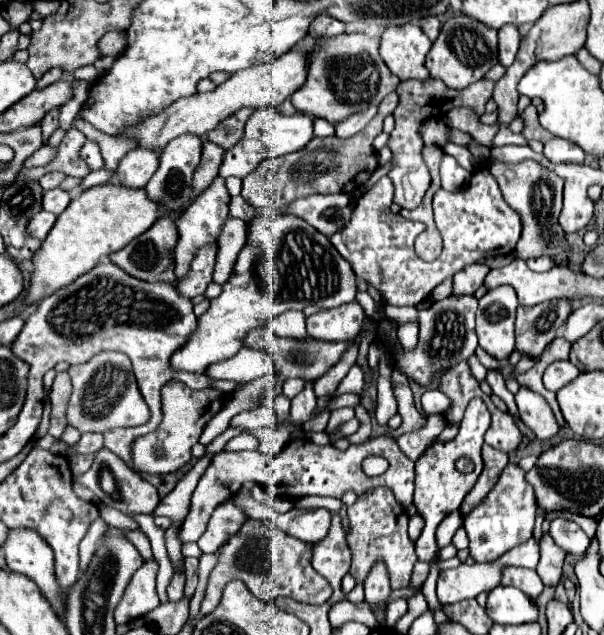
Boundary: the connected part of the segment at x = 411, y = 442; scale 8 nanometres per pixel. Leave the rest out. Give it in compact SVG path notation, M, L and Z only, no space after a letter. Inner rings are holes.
M432 414L426 418L426 424L422 428L402 434L398 438L398 446L410 460L418 460L422 452L440 436L444 426L446 426L446 420L440 414Z

